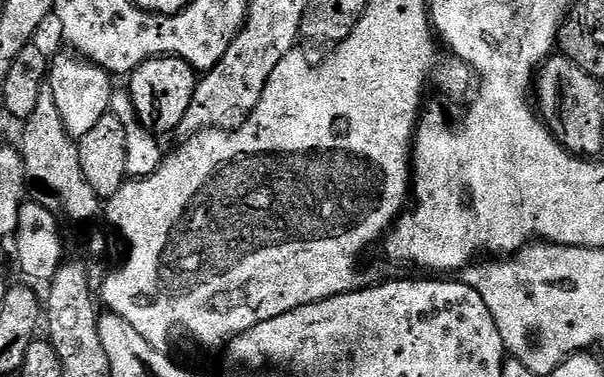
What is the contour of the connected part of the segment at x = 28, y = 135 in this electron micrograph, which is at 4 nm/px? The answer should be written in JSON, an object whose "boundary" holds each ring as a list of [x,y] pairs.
{"boundary":[[[43,89],[40,93],[40,101],[32,117],[28,117],[21,124],[22,143],[20,150],[22,160],[26,166],[26,177],[28,180],[28,191],[37,202],[51,211],[60,213],[61,218],[75,223],[78,227],[87,227],[90,236],[86,243],[94,255],[102,255],[106,251],[106,235],[98,228],[98,219],[103,218],[103,200],[94,192],[92,185],[84,177],[84,169],[80,169],[80,149],[78,140],[64,129],[64,121],[56,109],[56,100],[53,99],[49,89]]]}

